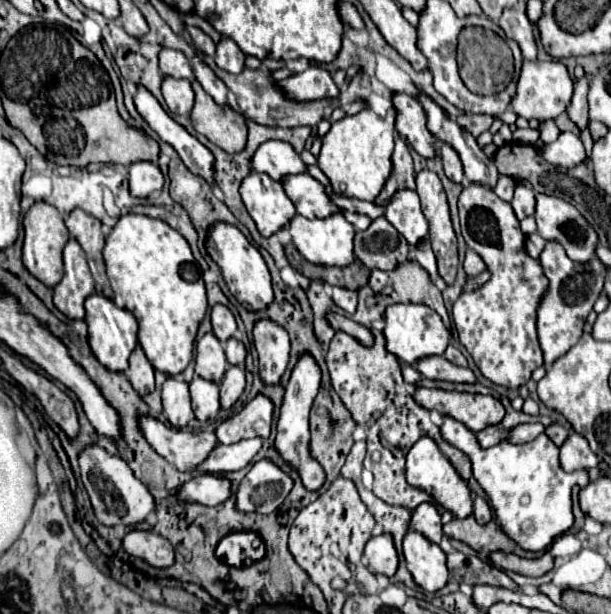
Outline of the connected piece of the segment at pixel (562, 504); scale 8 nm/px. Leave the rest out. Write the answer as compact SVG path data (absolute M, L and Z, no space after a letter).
M452 417L442 419L444 423L440 425L440 435L450 445L470 457L474 477L486 491L490 505L496 513L498 525L520 547L524 547L526 551L542 551L558 535L566 533L572 527L572 487L586 487L590 483L588 471L562 471L558 461L558 447L544 433L524 445L512 445L508 441L502 441L500 445L494 445L484 451L478 447L474 433L466 425Z

